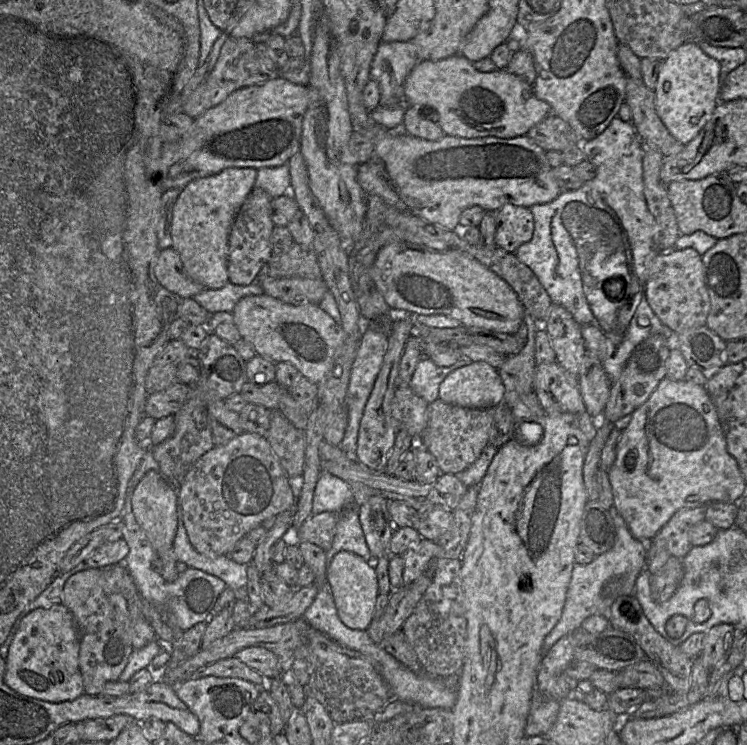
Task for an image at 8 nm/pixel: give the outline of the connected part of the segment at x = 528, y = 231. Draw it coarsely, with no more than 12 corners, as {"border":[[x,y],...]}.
{"border":[[529,208],[495,212],[495,245],[515,251],[531,240]]}

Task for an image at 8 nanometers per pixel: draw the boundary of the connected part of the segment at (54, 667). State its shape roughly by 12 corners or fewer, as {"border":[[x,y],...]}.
{"border":[[65,605],[23,619],[4,681],[51,703],[85,693]]}

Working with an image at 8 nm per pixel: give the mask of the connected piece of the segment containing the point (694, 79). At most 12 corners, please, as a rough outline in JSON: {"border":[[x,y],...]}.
{"border":[[694,42],[663,61],[655,109],[687,145],[719,103],[721,64]]}

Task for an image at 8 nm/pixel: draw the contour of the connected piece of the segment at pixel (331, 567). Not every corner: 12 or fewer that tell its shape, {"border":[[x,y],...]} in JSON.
{"border":[[340,551],[327,581],[342,623],[366,630],[379,594],[373,564]]}

